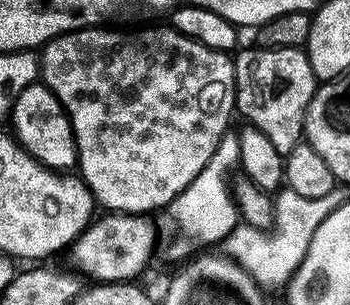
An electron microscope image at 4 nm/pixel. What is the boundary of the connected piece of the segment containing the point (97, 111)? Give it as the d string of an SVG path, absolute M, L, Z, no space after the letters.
M163 24L163 26L158 26L155 30L106 30L105 25L101 26L89 26L83 30L73 30L67 34L61 34L56 36L52 40L48 40L46 45L41 47L40 50L40 81L43 86L46 86L53 92L56 96L56 100L60 100L60 104L64 108L64 112L68 116L70 121L70 127L74 133L74 143L78 149L78 161L76 163L77 169L82 169L80 171L80 177L83 182L85 182L86 187L90 189L90 195L94 197L95 203L103 211L113 212L116 214L144 214L149 215L150 210L161 211L169 202L180 192L184 191L184 188L188 188L188 184L191 184L192 180L196 179L205 165L208 164L216 152L217 145L220 144L221 138L225 136L226 132L231 129L232 124L230 124L230 117L235 117L236 114L236 99L234 96L234 59L225 50L213 50L212 48L204 48L204 44L200 44L196 40L192 40L188 36L184 36L180 31L171 28L169 25Z

